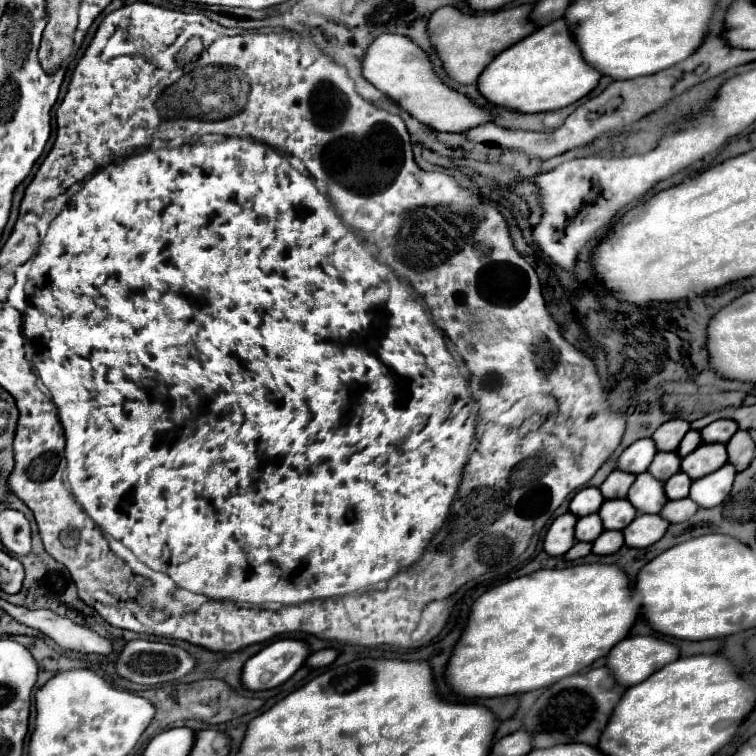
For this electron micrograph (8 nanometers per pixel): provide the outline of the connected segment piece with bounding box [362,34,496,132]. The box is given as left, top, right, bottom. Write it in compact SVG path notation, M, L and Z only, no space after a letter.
M384 34L368 48L364 58L364 78L370 80L378 90L398 102L404 110L412 114L422 124L432 126L438 132L466 132L494 120L492 108L478 106L474 100L462 92L444 84L444 80L434 72L430 56L408 36Z

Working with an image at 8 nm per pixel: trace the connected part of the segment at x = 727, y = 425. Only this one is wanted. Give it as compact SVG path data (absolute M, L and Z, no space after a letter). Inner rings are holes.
M716 420L700 430L704 442L722 442L726 444L738 432L738 424L734 420Z

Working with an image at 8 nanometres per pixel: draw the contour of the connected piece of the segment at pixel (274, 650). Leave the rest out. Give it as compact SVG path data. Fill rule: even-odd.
M284 638L268 644L254 654L242 670L244 688L258 692L284 684L300 670L310 656L310 646L304 640Z

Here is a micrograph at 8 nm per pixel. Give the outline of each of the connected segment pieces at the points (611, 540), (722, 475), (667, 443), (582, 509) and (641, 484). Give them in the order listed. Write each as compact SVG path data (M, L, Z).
M604 530L596 540L594 540L594 554L612 554L616 550L620 550L620 546L624 544L624 536L620 530Z
M728 462L722 468L718 468L716 472L694 480L692 488L690 488L690 498L696 500L696 504L702 508L718 506L732 490L734 476L736 476L736 468Z
M674 418L674 420L668 420L664 422L652 436L652 440L656 442L658 450L664 450L664 452L672 452L678 448L678 444L682 442L684 434L690 430L690 422L688 420L682 420L682 418Z
M588 486L588 488L582 488L582 490L572 498L572 502L570 502L570 512L576 514L578 518L580 518L580 516L588 516L588 514L592 514L592 512L598 512L598 508L600 508L602 502L604 502L604 498L602 498L600 490Z
M642 472L630 486L628 500L642 514L658 514L662 506L668 502L668 496L664 492L664 482L654 478L650 472Z

